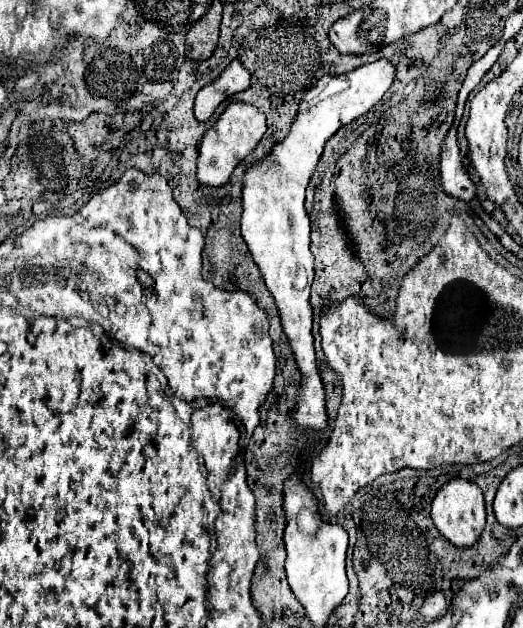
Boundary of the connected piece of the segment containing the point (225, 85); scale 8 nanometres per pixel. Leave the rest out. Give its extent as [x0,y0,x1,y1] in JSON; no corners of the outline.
[194,60,250,122]

